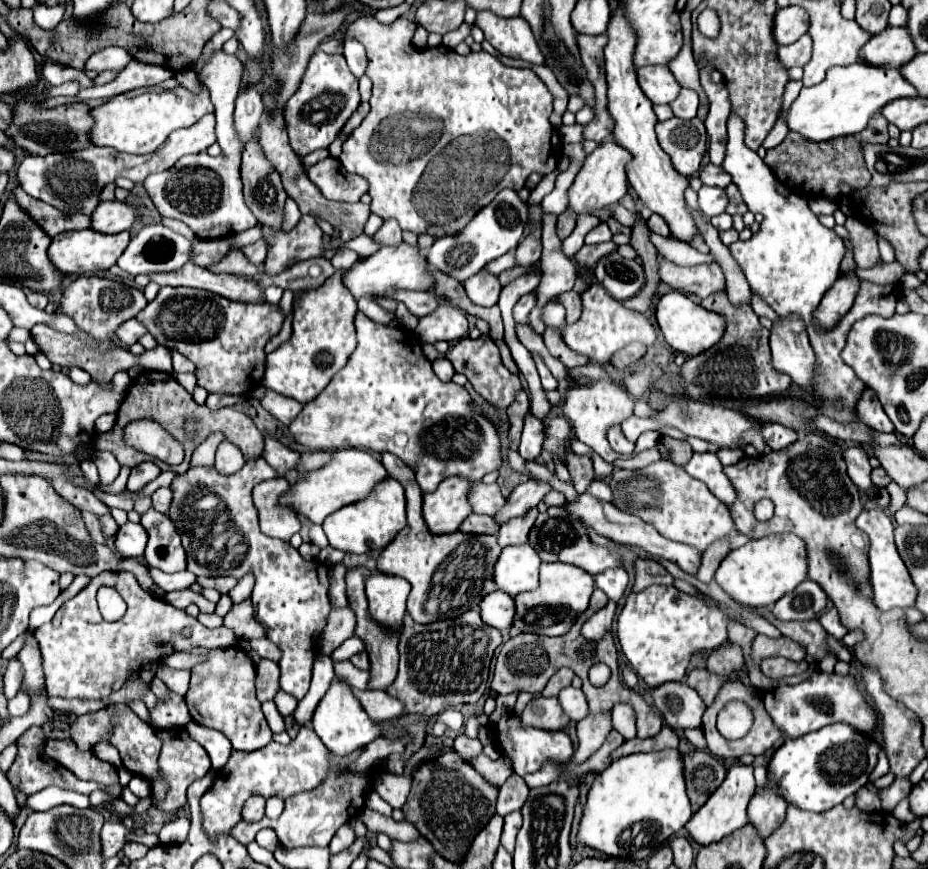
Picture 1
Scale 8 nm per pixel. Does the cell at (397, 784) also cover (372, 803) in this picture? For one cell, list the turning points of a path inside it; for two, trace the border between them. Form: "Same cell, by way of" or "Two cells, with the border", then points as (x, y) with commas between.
Two cells, with the border (372, 790), (377, 791), (377, 793), (387, 803), (389, 803), (389, 805), (391, 805), (393, 809)

